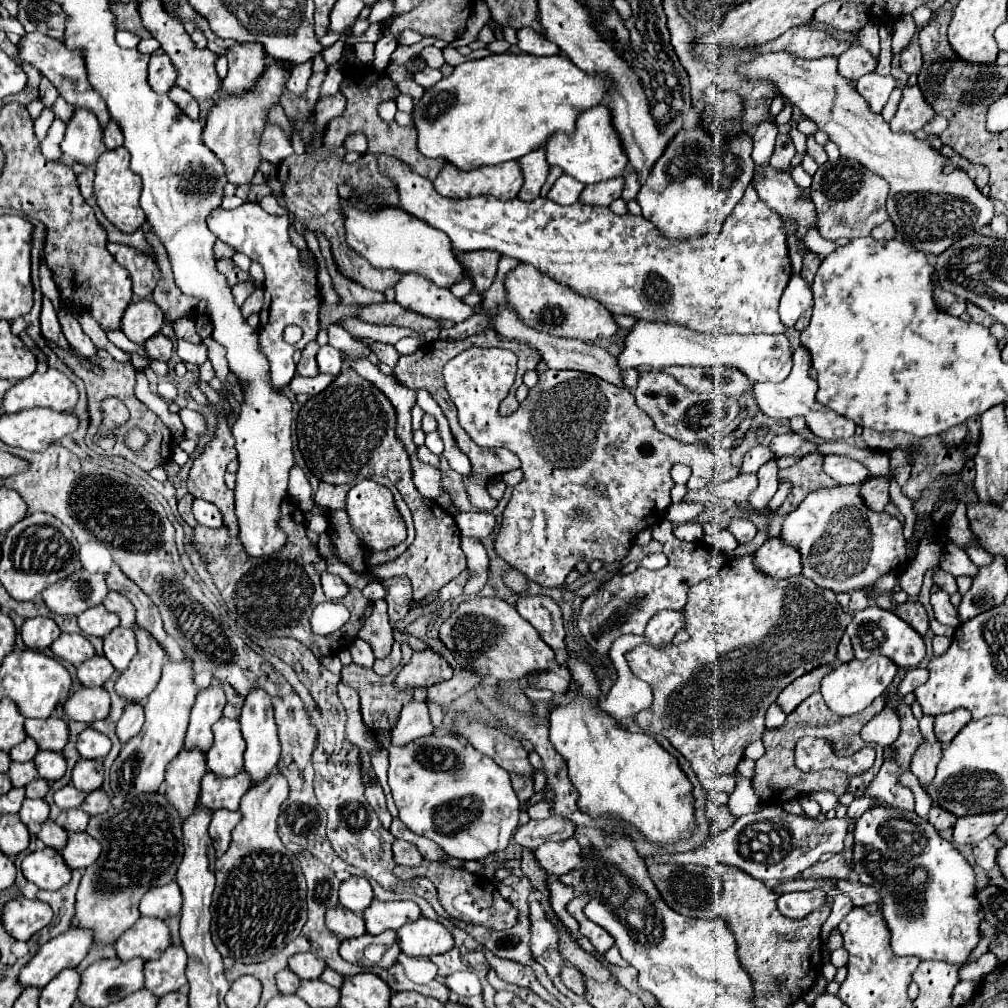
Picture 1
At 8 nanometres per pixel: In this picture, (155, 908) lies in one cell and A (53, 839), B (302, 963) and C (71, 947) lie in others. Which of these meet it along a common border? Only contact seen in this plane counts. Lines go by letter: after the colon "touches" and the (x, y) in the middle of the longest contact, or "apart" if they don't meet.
A: apart
B: apart
C: apart

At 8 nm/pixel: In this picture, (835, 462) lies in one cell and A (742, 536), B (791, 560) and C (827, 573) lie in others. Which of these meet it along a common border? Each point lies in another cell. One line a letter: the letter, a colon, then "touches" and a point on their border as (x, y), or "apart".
A: apart
B: apart
C: touches (849, 484)

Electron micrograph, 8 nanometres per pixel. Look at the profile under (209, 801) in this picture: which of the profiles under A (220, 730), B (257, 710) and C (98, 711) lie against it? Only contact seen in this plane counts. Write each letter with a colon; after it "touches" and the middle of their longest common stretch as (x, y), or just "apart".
A: touches (223, 776)
B: touches (248, 776)
C: apart

